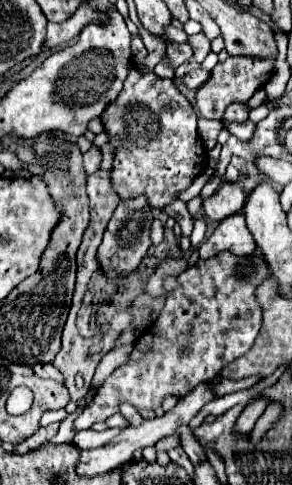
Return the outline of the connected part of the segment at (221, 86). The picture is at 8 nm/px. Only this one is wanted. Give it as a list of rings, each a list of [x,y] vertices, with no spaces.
[[[227,57],[223,63],[217,63],[209,75],[209,79],[197,89],[197,109],[205,119],[221,119],[225,109],[231,103],[245,103],[265,81],[271,79],[275,67],[275,59],[259,59],[259,57]]]

